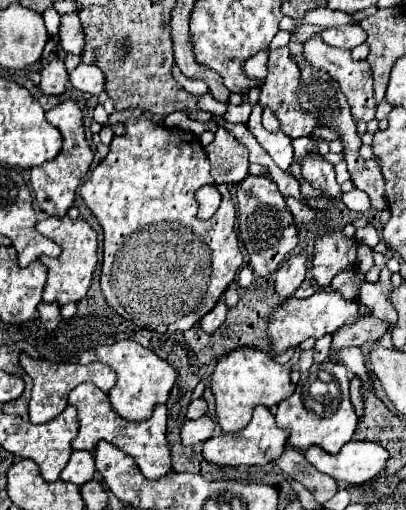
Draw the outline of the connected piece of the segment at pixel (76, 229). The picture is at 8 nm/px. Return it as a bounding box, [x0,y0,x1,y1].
[37,215,97,305]

